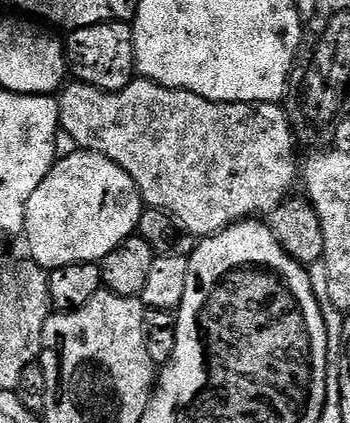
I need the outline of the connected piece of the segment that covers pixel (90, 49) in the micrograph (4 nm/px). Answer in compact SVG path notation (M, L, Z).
M107 22L75 28L65 37L66 66L77 83L97 88L99 92L119 92L135 79L134 29L126 22Z

